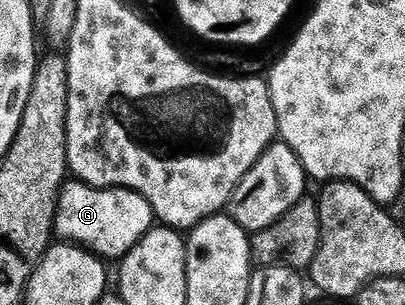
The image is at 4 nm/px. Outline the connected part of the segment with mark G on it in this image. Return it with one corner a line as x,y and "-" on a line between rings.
70,178
62,185
58,196
54,230
63,241
73,242
106,262
118,262
155,224
152,206
140,194
127,188
93,188
77,178

